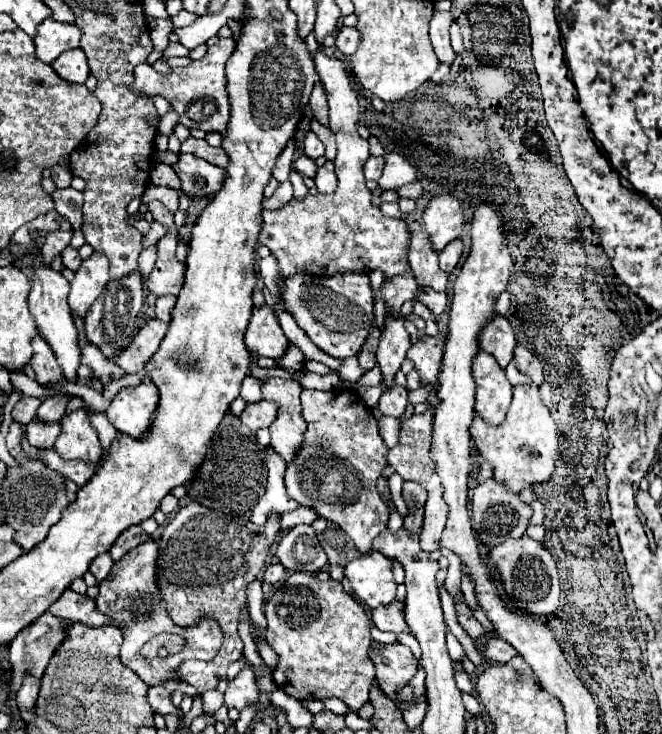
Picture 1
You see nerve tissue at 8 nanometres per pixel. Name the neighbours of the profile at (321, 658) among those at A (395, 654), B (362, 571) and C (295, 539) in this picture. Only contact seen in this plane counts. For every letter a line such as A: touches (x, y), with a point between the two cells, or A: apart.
A: touches (374, 667)
B: touches (360, 603)
C: touches (303, 572)

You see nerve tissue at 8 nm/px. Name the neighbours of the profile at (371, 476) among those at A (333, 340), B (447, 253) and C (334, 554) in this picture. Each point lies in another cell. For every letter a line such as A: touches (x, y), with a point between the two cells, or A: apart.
A: apart
B: apart
C: touches (344, 531)

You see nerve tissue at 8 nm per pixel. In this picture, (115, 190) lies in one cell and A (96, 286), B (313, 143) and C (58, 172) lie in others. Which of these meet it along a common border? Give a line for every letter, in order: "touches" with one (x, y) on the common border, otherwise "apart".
A: touches (108, 262)
B: apart
C: touches (69, 169)

